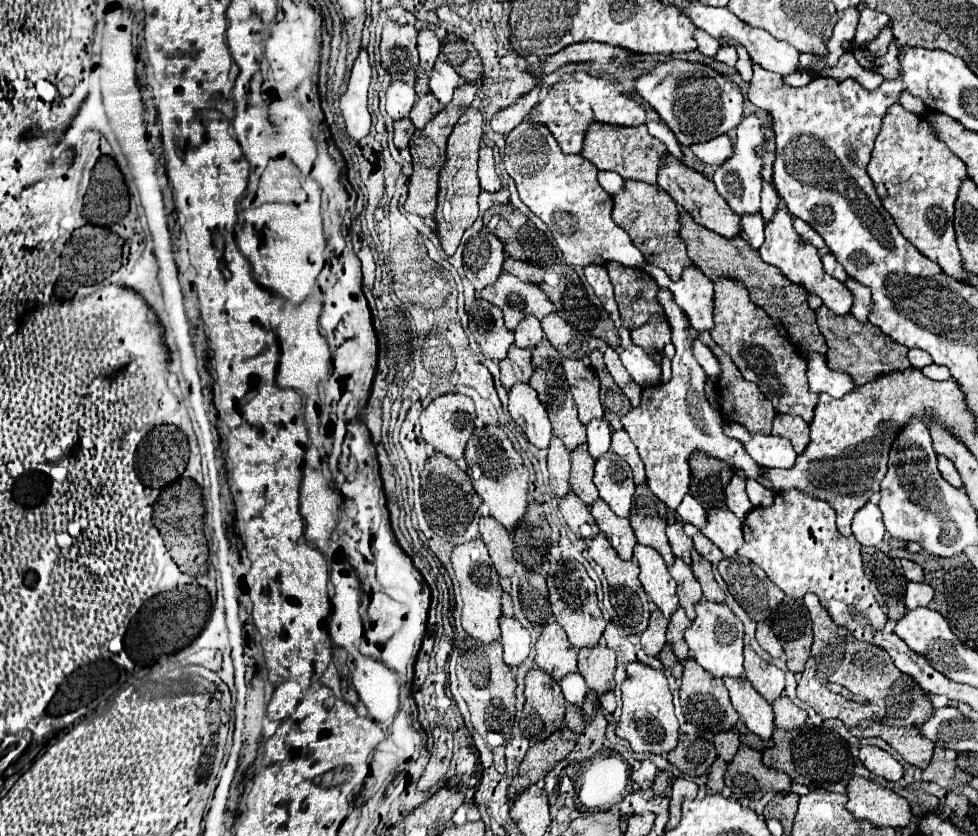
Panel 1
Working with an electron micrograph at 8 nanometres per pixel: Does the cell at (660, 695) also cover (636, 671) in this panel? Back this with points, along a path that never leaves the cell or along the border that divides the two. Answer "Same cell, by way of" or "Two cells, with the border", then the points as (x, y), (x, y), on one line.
Same cell, by way of (651, 680)

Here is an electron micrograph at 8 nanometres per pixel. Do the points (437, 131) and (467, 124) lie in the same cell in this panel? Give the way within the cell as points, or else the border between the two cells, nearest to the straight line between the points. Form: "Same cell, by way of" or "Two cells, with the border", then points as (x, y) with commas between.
Two cells, with the border (436, 211), (440, 171), (444, 168), (446, 160), (447, 142), (456, 123), (458, 123), (458, 119), (471, 106)

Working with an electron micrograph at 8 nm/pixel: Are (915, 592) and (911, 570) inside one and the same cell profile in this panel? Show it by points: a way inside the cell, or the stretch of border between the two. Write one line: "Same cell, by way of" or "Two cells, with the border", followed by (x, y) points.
Two cells, with the border (908, 581), (913, 581), (916, 583), (923, 582)

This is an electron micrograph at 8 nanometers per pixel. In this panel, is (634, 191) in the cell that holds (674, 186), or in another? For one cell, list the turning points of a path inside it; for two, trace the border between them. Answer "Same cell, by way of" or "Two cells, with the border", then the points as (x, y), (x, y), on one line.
Two cells, with the border (657, 185), (674, 199), (682, 211)

